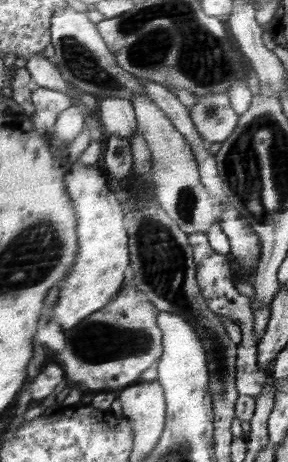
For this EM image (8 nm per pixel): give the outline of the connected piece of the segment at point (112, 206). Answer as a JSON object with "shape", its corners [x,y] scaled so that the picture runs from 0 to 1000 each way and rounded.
{"shape":[[[271,348],[233,374],[233,398],[278,481],[278,550],[260,565],[264,580],[250,578],[250,597],[222,615],[208,654],[188,660],[174,682],[174,693],[201,697],[226,719],[271,708],[333,673],[354,673],[417,636],[451,576],[451,511],[431,489],[438,459],[403,420],[354,416],[354,398],[375,398],[354,368]]]}

